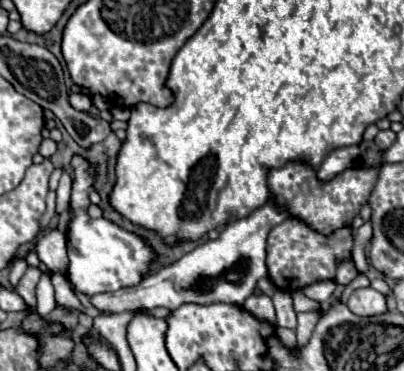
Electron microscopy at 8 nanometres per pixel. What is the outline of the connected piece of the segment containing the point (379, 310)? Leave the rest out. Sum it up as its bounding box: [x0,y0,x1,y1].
[348,288,388,316]

